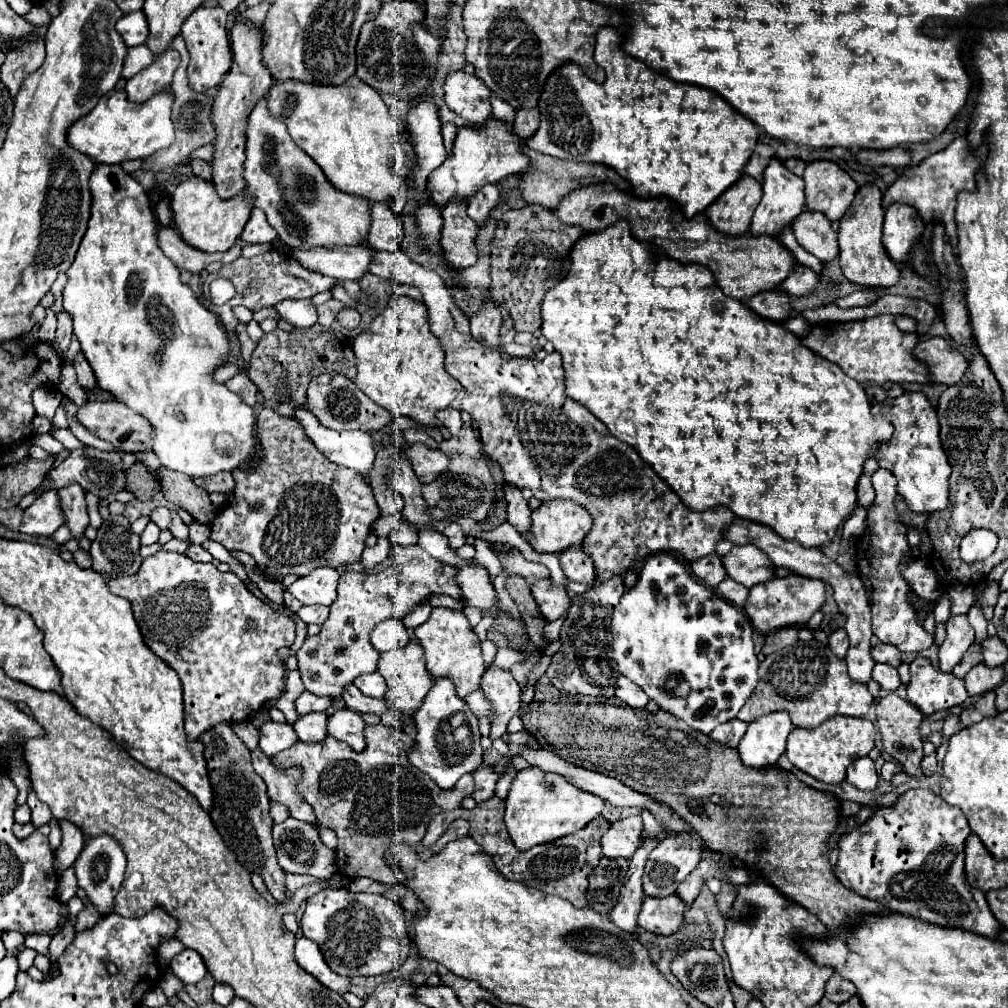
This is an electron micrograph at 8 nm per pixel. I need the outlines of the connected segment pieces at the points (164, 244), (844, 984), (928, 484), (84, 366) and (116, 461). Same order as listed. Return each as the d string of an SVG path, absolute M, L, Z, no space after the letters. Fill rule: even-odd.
M159 226L159 244L161 244L161 250L177 264L179 270L187 270L191 274L199 274L211 262L229 264L229 262L233 262L241 256L241 246L239 244L235 244L233 248L229 248L227 252L221 252L221 254L201 252L199 248L189 246L181 238L181 234L171 226Z
M835 972L835 974L829 978L829 982L827 982L825 996L827 996L831 1002L841 1004L841 1002L849 1000L849 998L851 998L855 992L857 992L857 990L855 990L853 982L849 982L849 980L841 978L841 976Z
M903 392L901 396L873 404L873 414L883 414L895 424L895 434L879 448L879 466L891 470L897 478L897 490L915 512L929 514L947 506L951 466L939 440L937 412L923 392Z
M79 354L77 362L75 362L75 370L77 370L77 382L81 388L85 388L85 390L97 388L97 378L95 378L95 374L83 354Z
M83 444L83 448L71 450L71 454L67 456L67 460L61 466L51 470L51 480L53 480L53 486L57 490L63 488L65 484L69 484L69 480L77 480L85 488L85 492L91 492L99 498L107 498L111 494L125 490L125 468L123 468L121 460L123 460L123 454L117 450L101 452L93 446Z

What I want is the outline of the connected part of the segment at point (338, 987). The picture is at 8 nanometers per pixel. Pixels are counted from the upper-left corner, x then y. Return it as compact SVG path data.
M299 938L297 940L295 960L303 970L307 970L311 976L315 976L329 990L335 990L339 994L349 990L349 978L347 976L337 976L327 966L327 962L323 960L323 954L319 952L319 946L313 940L309 940L309 938Z

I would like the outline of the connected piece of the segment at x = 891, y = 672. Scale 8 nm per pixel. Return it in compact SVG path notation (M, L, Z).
M875 664L873 678L881 684L883 690L895 690L901 686L901 678L899 678L897 668L893 668L889 664Z

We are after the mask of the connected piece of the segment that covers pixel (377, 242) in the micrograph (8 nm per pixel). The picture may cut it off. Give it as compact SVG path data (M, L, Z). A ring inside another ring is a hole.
M375 202L371 204L371 230L367 236L367 242L373 244L377 250L385 252L397 252L399 244L403 240L403 226L393 214L391 206L385 202Z

